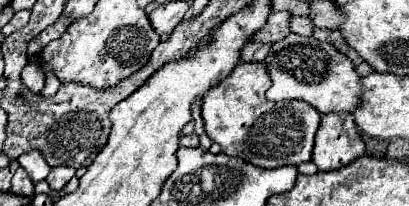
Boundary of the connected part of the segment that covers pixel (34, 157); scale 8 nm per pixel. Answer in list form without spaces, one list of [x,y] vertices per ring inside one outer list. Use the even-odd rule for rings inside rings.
[[[28,151],[28,153],[20,155],[18,161],[20,161],[20,165],[26,169],[26,173],[30,175],[30,179],[32,179],[34,183],[46,179],[48,173],[50,173],[50,165],[44,161],[44,157],[42,157],[38,151]]]

